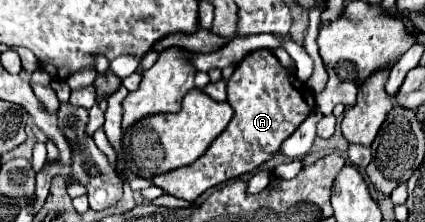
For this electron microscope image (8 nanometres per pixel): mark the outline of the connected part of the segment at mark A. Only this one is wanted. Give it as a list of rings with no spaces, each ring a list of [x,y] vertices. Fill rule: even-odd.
[[[258,49],[248,53],[228,79],[228,103],[234,109],[234,117],[208,147],[208,151],[188,167],[154,177],[154,185],[162,187],[174,197],[194,201],[212,185],[258,169],[262,163],[280,153],[282,143],[308,117],[310,109],[314,107],[314,95],[310,93],[310,99],[306,99],[298,89],[298,81],[292,79],[274,53],[270,49]]]

